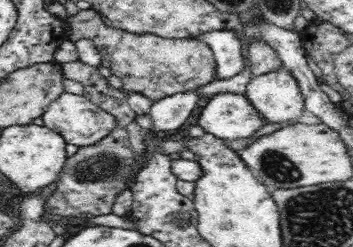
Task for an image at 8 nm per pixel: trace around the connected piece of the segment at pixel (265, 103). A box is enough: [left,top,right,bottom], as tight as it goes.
[245,68,305,122]

